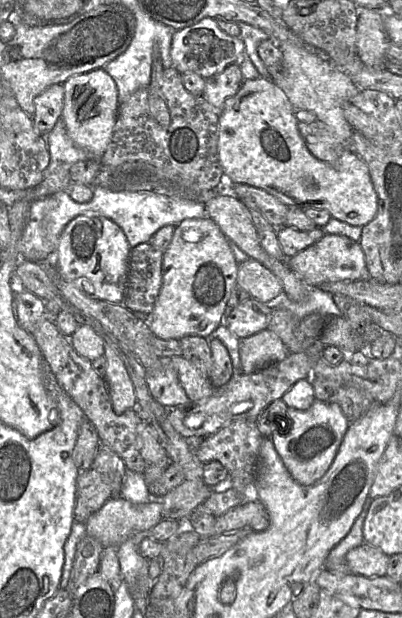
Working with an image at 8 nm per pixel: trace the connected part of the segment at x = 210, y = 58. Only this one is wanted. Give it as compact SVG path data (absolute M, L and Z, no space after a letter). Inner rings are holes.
M204 18L199 22L175 31L171 38L171 67L181 75L194 72L204 79L222 72L228 65L239 63L245 57L245 45L242 39L225 33L218 26L217 20Z

